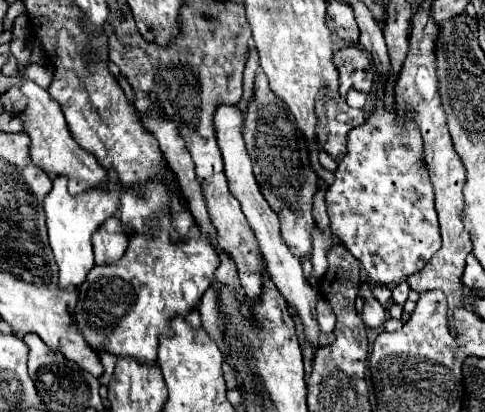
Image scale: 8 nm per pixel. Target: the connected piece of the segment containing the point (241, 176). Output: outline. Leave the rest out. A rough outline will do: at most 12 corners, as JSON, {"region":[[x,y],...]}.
{"region":[[236,105],[214,113],[230,193],[258,237],[270,277],[304,321],[316,325],[318,291],[300,259],[280,237],[244,147],[244,113]]}

